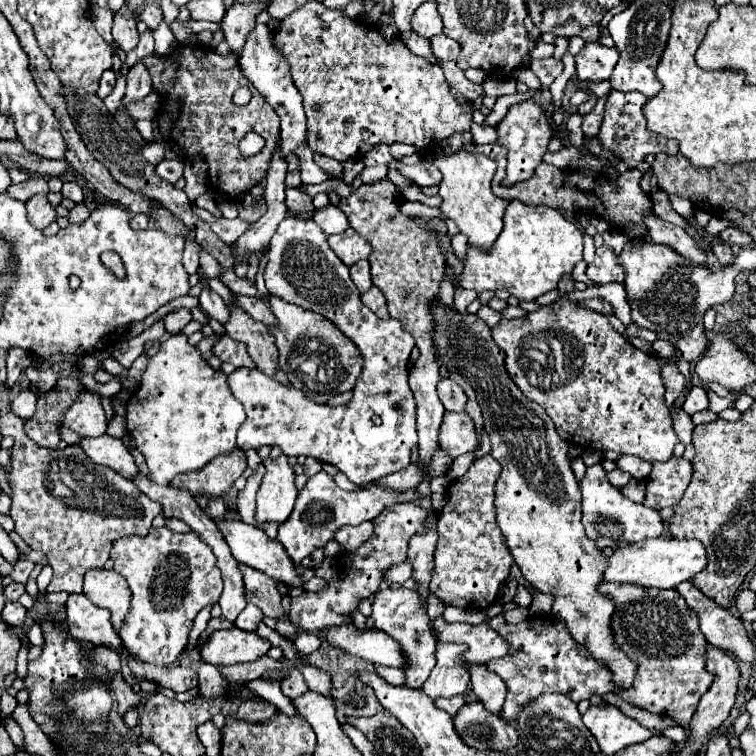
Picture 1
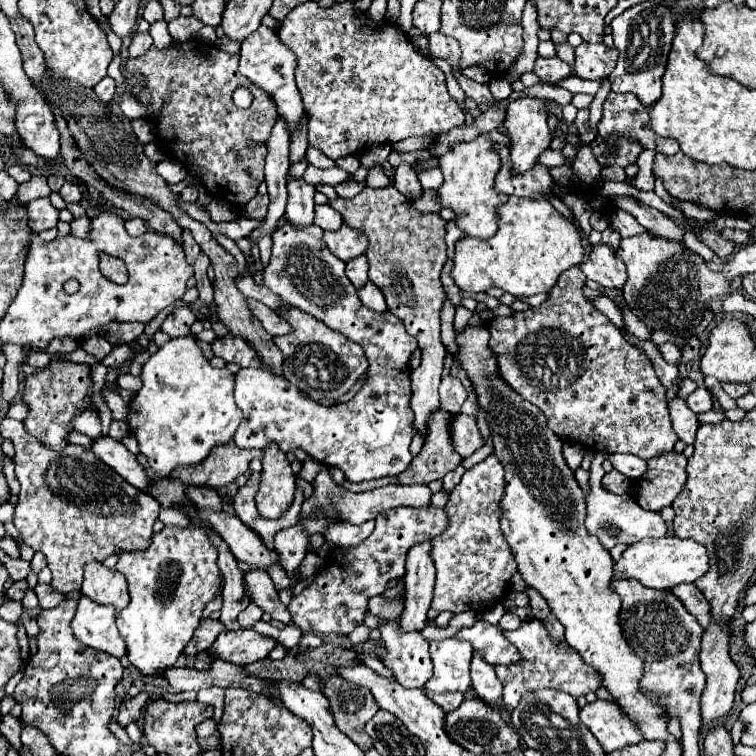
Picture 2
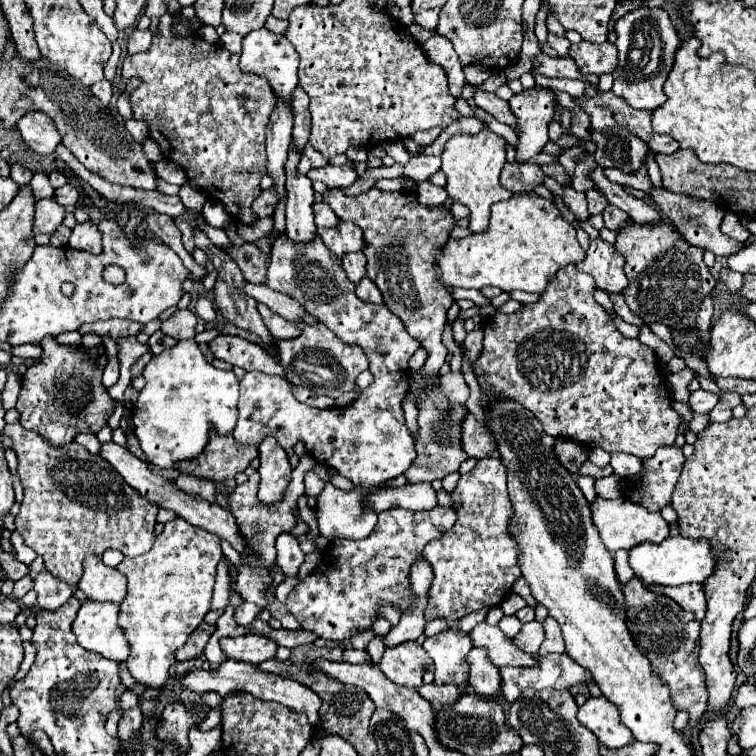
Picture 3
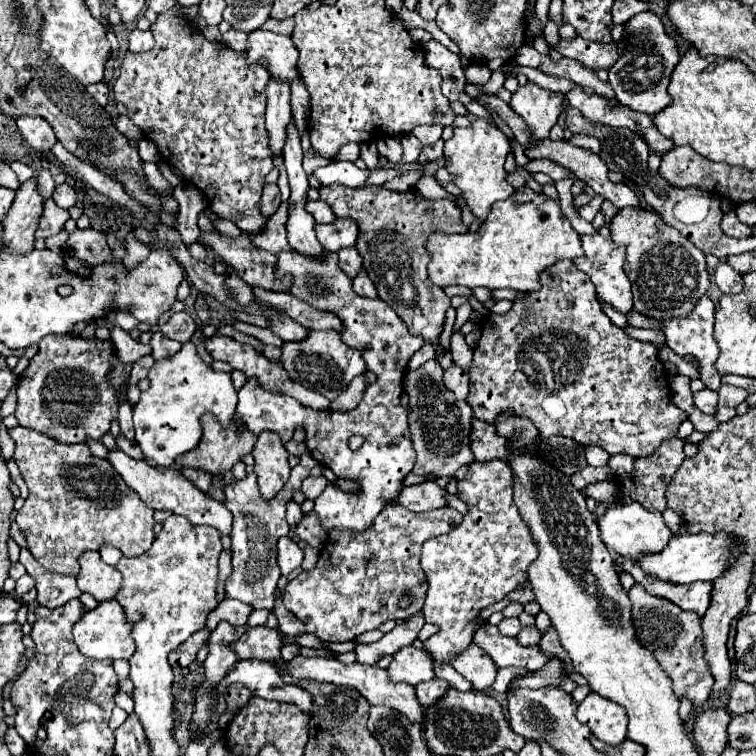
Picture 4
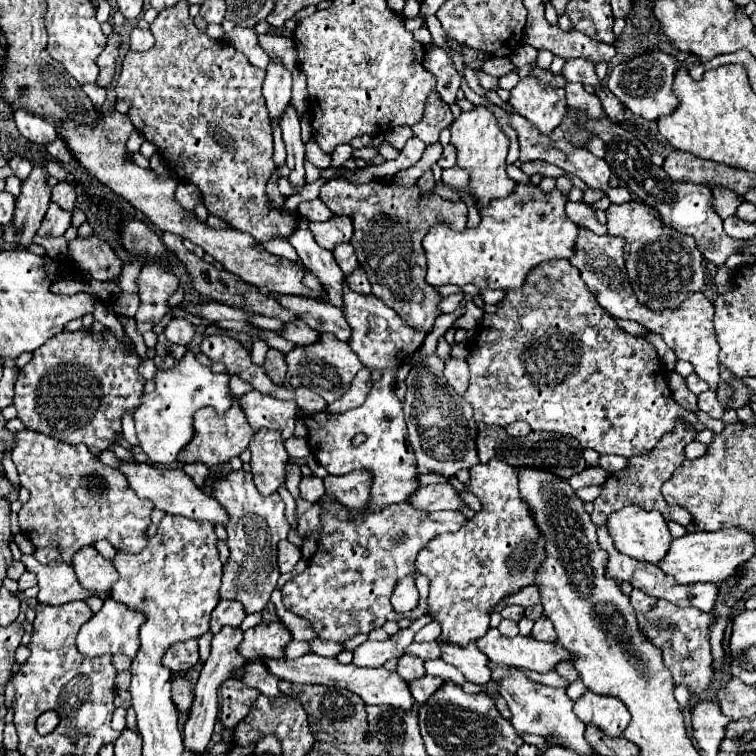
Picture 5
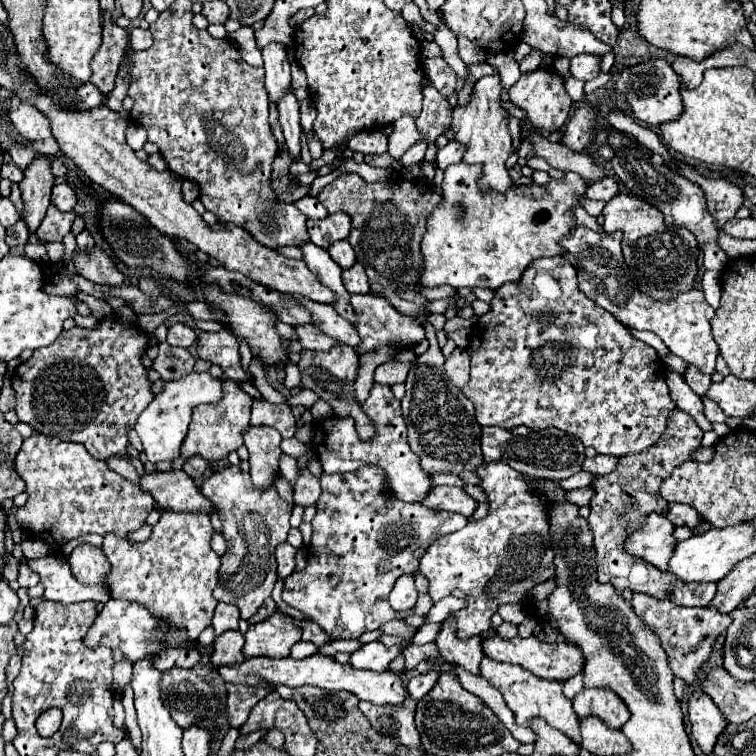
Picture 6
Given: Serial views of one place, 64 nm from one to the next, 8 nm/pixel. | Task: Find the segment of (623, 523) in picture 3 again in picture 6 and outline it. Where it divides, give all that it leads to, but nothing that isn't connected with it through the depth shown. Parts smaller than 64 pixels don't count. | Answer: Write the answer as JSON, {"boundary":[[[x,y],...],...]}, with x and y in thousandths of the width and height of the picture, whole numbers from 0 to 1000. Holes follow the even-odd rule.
{"boundary":[[[868,677],[852,685],[852,693],[828,709],[828,725],[836,735],[844,735],[873,754],[884,754],[884,738],[894,722],[889,709],[892,693]]]}

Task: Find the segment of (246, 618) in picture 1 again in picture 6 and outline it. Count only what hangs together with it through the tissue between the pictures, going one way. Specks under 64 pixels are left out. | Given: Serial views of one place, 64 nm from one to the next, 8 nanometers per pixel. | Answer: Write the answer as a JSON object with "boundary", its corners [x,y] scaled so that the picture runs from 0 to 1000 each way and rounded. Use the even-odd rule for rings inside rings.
{"boundary":[[[291,796],[286,802],[283,820],[280,820],[280,828],[283,828],[286,839],[294,839],[299,833],[315,833],[315,823],[317,823],[317,807],[310,799]]]}

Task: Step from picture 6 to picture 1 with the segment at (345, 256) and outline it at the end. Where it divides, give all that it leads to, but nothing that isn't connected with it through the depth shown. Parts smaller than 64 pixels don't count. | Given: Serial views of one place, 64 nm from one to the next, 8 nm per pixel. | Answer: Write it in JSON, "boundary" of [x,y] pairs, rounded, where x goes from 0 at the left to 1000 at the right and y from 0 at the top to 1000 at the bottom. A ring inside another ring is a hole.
{"boundary":[[[476,344],[468,352],[463,352],[463,365],[471,376],[471,381],[476,386],[484,386],[487,381],[492,381],[492,368],[489,368],[489,349],[487,344]]]}

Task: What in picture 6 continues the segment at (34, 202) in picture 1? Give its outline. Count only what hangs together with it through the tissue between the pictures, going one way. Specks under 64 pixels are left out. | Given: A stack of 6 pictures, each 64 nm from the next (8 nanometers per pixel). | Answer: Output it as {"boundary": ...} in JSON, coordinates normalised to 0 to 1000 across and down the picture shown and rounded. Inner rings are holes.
{"boundary":[[[66,272],[61,280],[61,288],[56,291],[53,302],[48,304],[48,312],[61,320],[82,317],[93,307],[98,288],[101,288],[98,280],[79,280],[74,272]]]}

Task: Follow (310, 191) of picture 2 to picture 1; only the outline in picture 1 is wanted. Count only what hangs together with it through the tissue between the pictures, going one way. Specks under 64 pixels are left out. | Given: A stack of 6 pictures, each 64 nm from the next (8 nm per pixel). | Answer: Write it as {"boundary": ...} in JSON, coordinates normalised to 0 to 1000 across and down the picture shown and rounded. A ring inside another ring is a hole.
{"boundary":[[[397,246],[378,251],[378,272],[381,272],[381,278],[399,283],[402,288],[413,288],[413,283],[415,283],[413,262],[405,259]]]}

